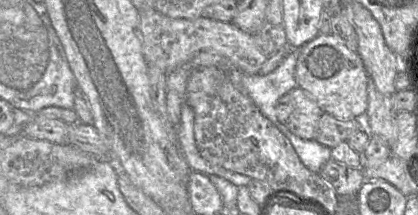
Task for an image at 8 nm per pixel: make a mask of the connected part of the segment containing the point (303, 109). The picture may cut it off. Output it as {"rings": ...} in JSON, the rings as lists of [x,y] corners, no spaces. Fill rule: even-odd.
{"rings":[[[296,87],[290,93],[294,98],[294,110],[286,126],[301,139],[315,140],[317,125],[323,111],[317,102],[303,89]]]}

